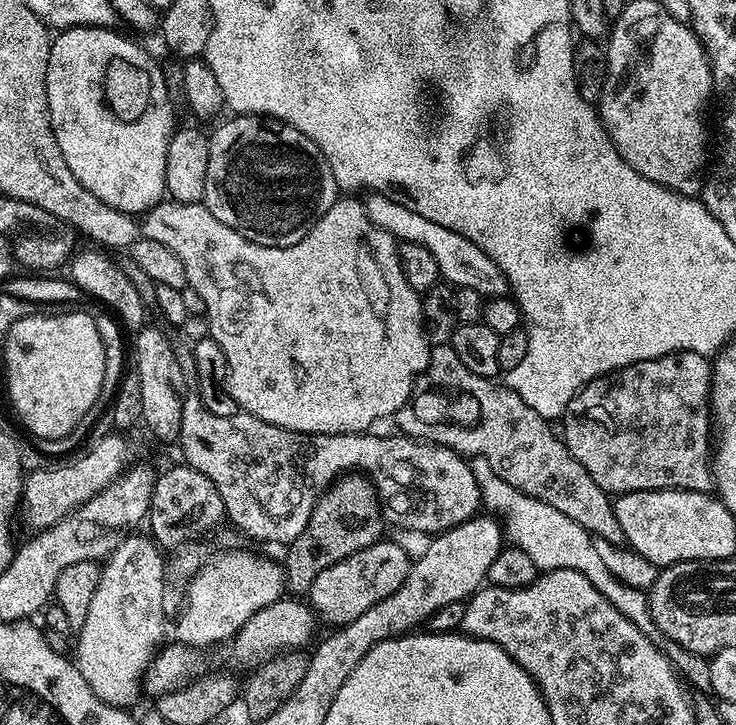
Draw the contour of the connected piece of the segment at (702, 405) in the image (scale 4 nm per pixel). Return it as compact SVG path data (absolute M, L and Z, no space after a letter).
M671 352L665 356L659 356L653 360L639 360L630 366L620 368L616 372L607 372L597 380L591 380L584 388L581 388L576 396L568 404L562 417L564 432L562 439L564 445L570 450L570 454L578 463L586 468L586 473L609 494L623 494L625 492L659 492L662 488L679 488L681 492L707 492L714 488L714 417L712 415L712 364L709 357L702 352Z

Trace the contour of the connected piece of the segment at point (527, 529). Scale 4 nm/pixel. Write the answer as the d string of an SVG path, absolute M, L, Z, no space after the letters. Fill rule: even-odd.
M474 456L469 459L471 472L475 481L478 482L480 498L485 509L493 513L502 512L501 517L505 526L507 539L517 548L526 551L533 559L537 569L542 572L553 572L556 569L576 569L579 573L590 579L591 585L620 614L623 614L642 631L646 637L650 638L680 673L681 677L698 692L710 690L710 670L709 659L698 653L686 650L684 646L675 642L669 635L664 634L650 614L647 593L641 588L626 586L619 582L610 574L610 570L603 565L602 558L599 557L595 546L595 539L592 534L573 519L566 517L560 510L555 510L554 506L548 506L541 500L534 499L516 488L510 486L505 479L498 477L494 470L490 468L490 462L482 456Z

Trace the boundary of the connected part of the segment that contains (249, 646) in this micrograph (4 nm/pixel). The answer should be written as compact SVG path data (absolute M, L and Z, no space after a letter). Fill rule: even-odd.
M279 598L272 604L259 609L248 621L244 622L240 629L236 630L236 635L226 644L230 667L251 670L283 652L304 650L313 643L312 635L315 634L316 622L318 623L317 614L303 599L287 599Z

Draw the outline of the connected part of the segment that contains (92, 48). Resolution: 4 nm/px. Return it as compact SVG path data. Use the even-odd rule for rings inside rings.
M65 28L59 33L60 37L52 40L52 49L46 70L46 98L48 113L54 130L54 138L58 142L58 150L62 150L62 158L66 158L66 166L70 166L70 174L94 194L94 198L102 198L106 206L114 206L129 214L147 213L149 208L161 203L165 195L164 179L166 178L166 150L168 140L174 131L172 124L172 100L168 97L168 84L164 81L164 72L152 61L152 56L144 48L139 48L132 40L119 36L112 28Z

